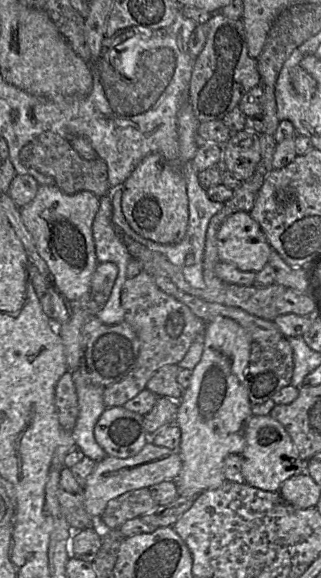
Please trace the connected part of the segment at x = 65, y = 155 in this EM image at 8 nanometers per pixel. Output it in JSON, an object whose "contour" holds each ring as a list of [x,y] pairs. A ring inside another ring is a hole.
{"contour":[[[51,131],[44,132],[23,147],[20,152],[23,163],[54,179],[56,186],[66,194],[90,191],[98,197],[110,192],[108,167],[104,160],[86,160],[73,148],[71,142]]]}

